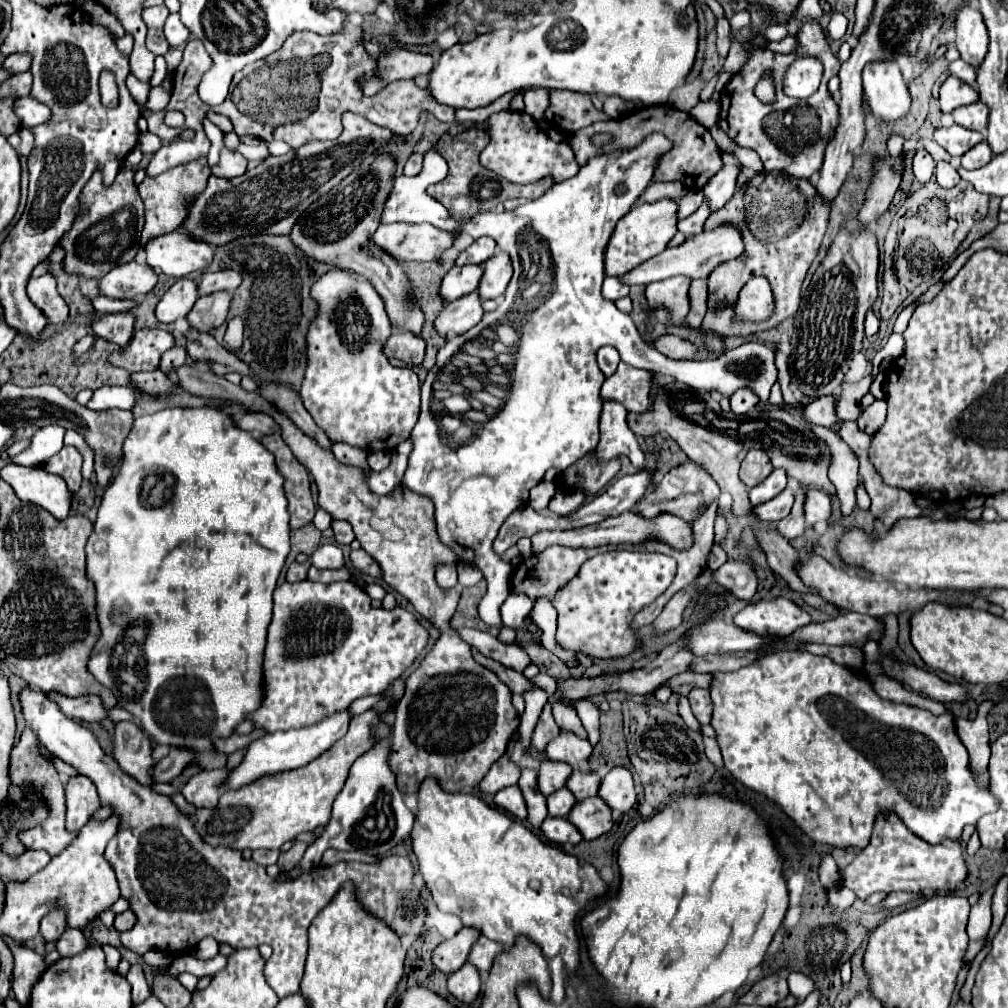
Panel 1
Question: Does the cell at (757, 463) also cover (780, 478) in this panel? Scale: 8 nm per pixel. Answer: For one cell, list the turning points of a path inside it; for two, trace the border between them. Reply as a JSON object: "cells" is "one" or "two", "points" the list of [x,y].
{"cells":"two","points":[[749,491],[751,491],[751,488],[761,484],[774,469]]}

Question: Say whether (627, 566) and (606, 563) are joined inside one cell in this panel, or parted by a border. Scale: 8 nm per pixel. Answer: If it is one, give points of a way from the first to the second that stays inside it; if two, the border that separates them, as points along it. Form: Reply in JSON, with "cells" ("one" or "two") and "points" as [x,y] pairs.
{"cells":"one","points":[[623,579]]}

